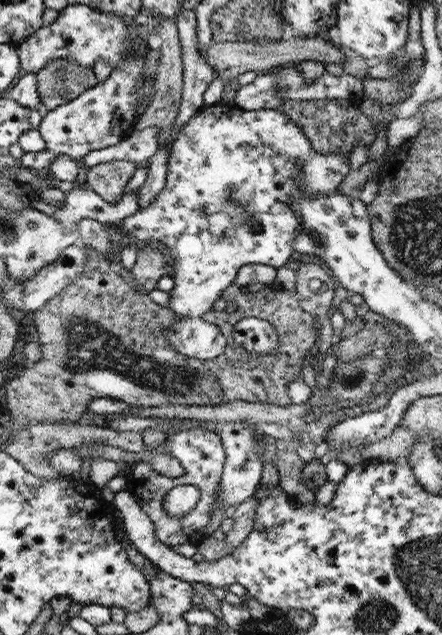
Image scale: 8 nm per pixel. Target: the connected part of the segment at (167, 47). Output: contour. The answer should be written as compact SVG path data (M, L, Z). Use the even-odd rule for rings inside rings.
M160 18L156 22L156 25L159 26L159 42L157 43L157 47L160 49L160 67L158 67L158 73L156 73L156 86L154 86L152 101L147 106L144 115L140 116L140 120L134 125L136 131L152 126L160 126L161 128L172 126L176 122L176 114L180 112L180 100L182 100L183 90L184 55L182 55L182 49L180 47L178 27L176 27L174 21L168 20L168 18Z

